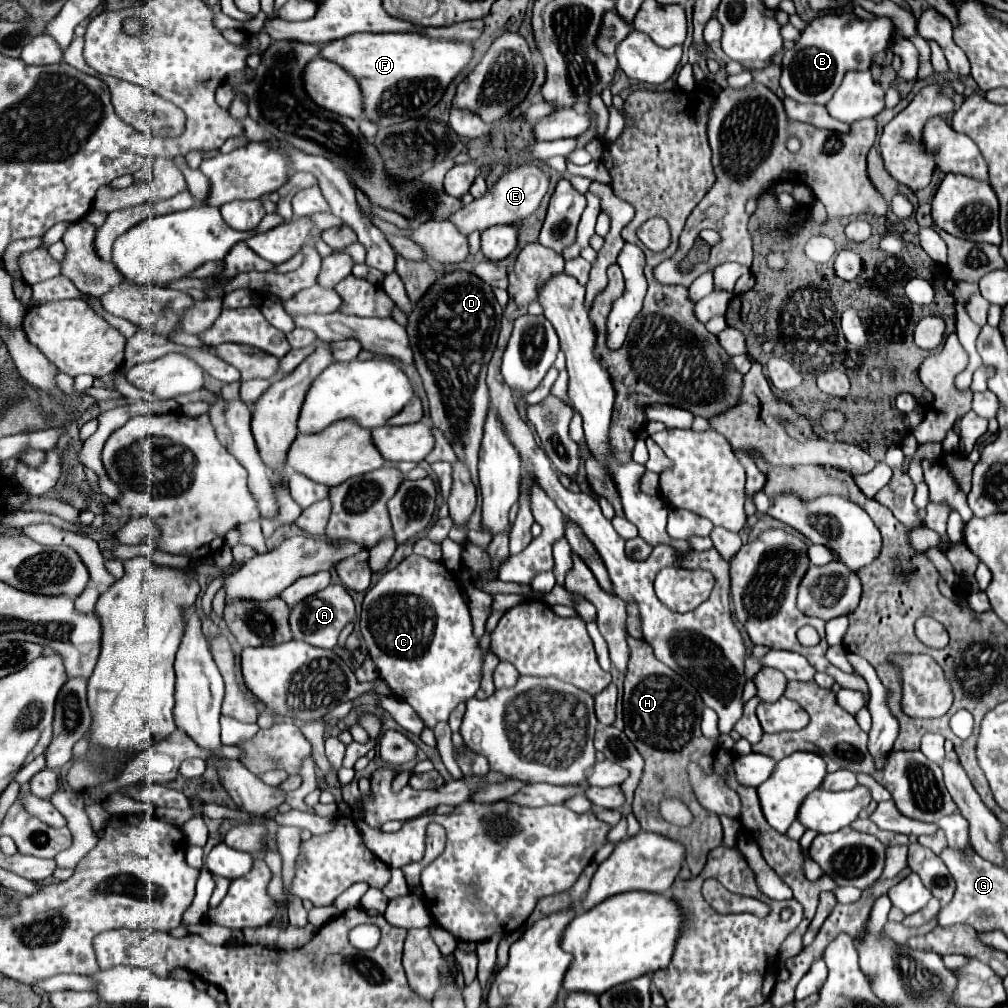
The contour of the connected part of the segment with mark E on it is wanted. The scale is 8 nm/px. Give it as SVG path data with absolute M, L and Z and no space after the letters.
M526 163L514 171L508 171L500 177L500 181L494 185L492 191L488 191L484 197L468 203L462 207L462 211L458 211L458 215L452 215L450 221L458 227L458 231L462 231L462 235L470 235L472 231L484 231L492 225L506 225L506 223L514 223L514 221L522 221L524 217L532 215L542 197L548 191L548 175L544 171L538 169L538 165L534 163Z

